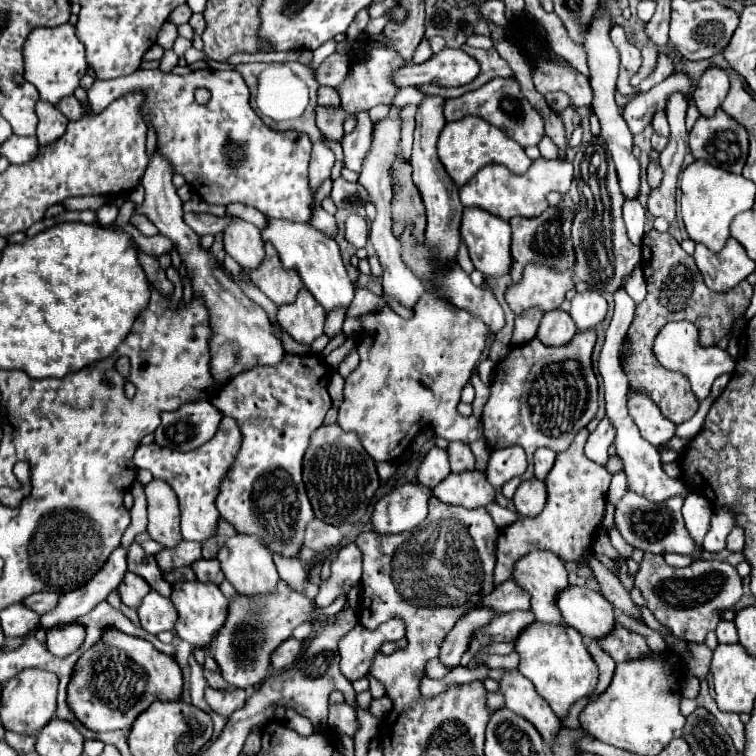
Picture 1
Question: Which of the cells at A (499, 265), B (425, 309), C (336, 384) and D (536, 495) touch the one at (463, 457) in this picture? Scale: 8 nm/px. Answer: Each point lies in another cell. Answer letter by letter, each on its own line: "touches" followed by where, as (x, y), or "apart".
A: apart
B: touches (460, 441)
C: apart
D: apart

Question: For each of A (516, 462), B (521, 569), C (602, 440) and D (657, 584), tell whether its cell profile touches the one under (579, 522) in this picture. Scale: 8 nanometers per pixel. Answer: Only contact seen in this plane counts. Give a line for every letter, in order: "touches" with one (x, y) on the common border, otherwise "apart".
A: apart
B: touches (536, 550)
C: touches (587, 456)
D: apart

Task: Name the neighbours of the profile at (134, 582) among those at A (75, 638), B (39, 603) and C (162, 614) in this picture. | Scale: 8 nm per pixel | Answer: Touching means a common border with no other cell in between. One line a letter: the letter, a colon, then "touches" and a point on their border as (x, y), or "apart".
A: apart
B: apart
C: touches (143, 598)

